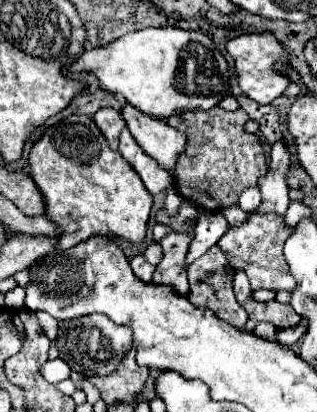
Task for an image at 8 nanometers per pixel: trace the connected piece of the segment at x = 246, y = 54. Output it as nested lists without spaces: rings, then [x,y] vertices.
[[[255,32],[255,34],[243,34],[227,42],[227,52],[235,60],[235,72],[239,76],[239,86],[241,90],[253,98],[259,104],[271,104],[275,98],[279,98],[287,86],[291,84],[289,76],[285,72],[275,70],[275,64],[289,66],[291,64],[291,50],[287,50],[275,36],[273,32]]]

